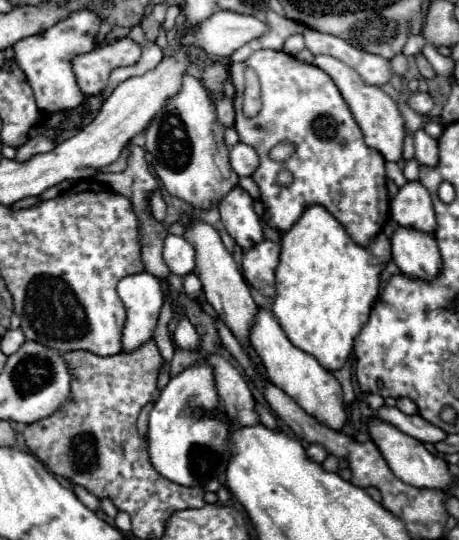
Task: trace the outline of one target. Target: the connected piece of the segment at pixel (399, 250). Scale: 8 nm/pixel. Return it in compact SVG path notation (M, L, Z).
M398 225L390 241L392 259L404 275L428 281L440 273L442 259L434 235Z

